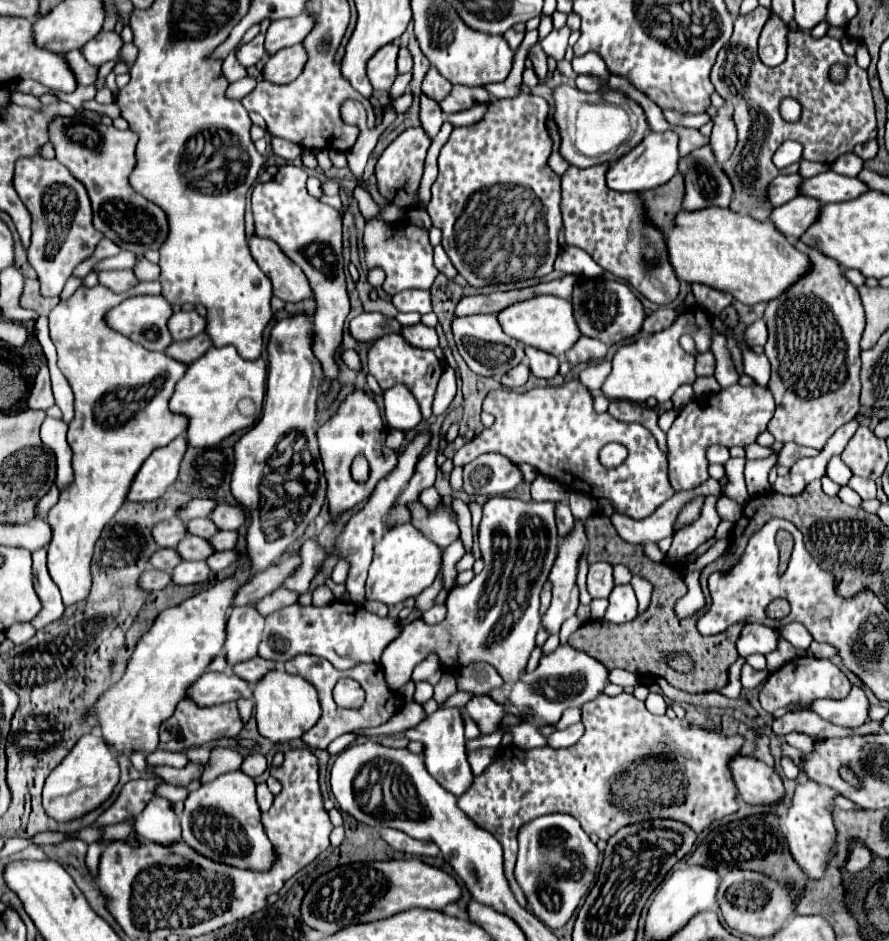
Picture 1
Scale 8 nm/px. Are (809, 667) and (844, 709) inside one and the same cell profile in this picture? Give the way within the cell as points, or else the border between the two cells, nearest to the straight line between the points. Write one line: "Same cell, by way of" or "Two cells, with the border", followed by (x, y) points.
Two cells, with the border (783, 708), (792, 703), (808, 705), (814, 699), (819, 698), (844, 700), (851, 693), (852, 687)

